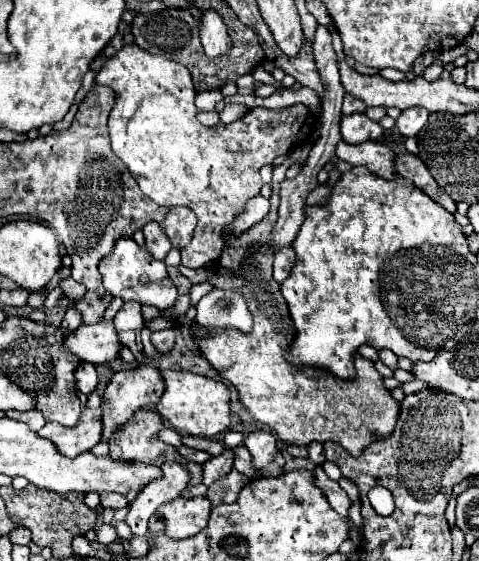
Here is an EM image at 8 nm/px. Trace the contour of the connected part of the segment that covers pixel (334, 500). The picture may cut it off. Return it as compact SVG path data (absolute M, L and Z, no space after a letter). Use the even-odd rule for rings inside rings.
M316 466L316 468L312 470L312 474L314 474L314 484L326 494L328 502L332 504L332 508L334 508L342 518L348 518L350 498L348 498L346 492L338 486L338 482L330 480L330 478L326 476L326 472L322 470L322 466Z

